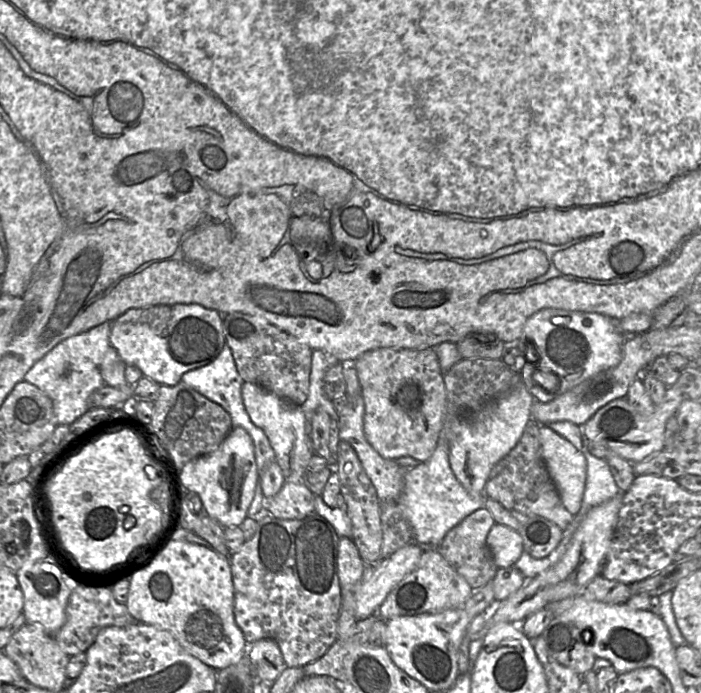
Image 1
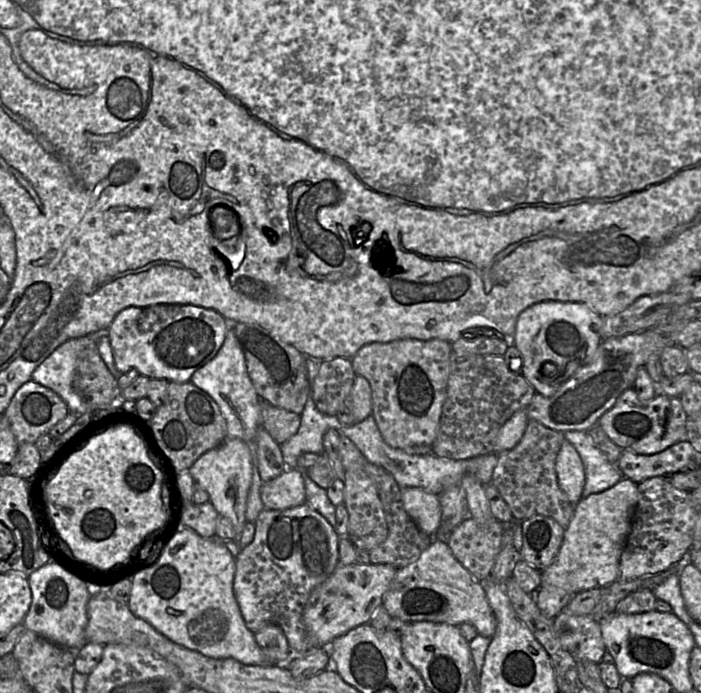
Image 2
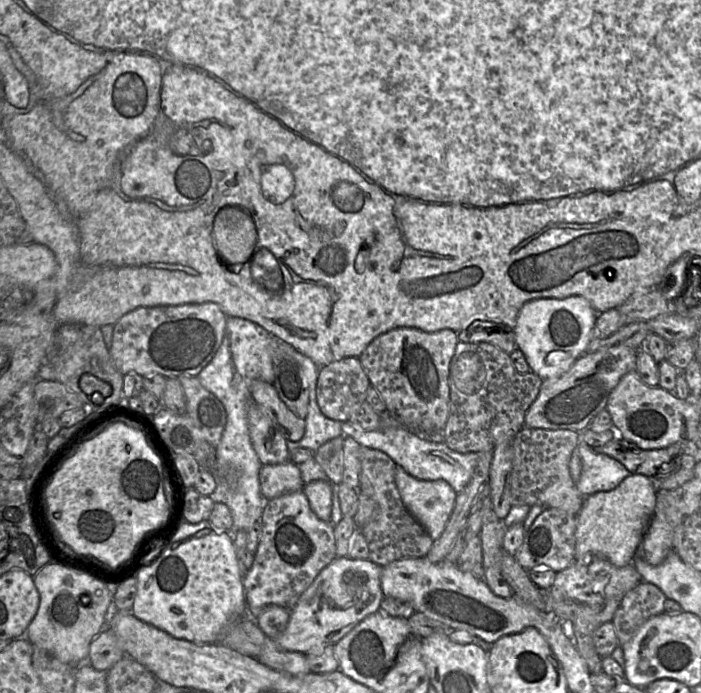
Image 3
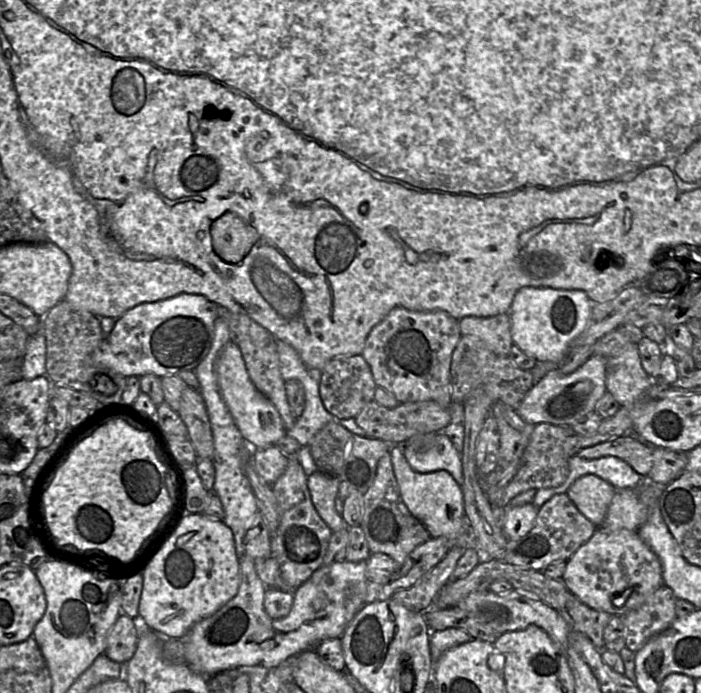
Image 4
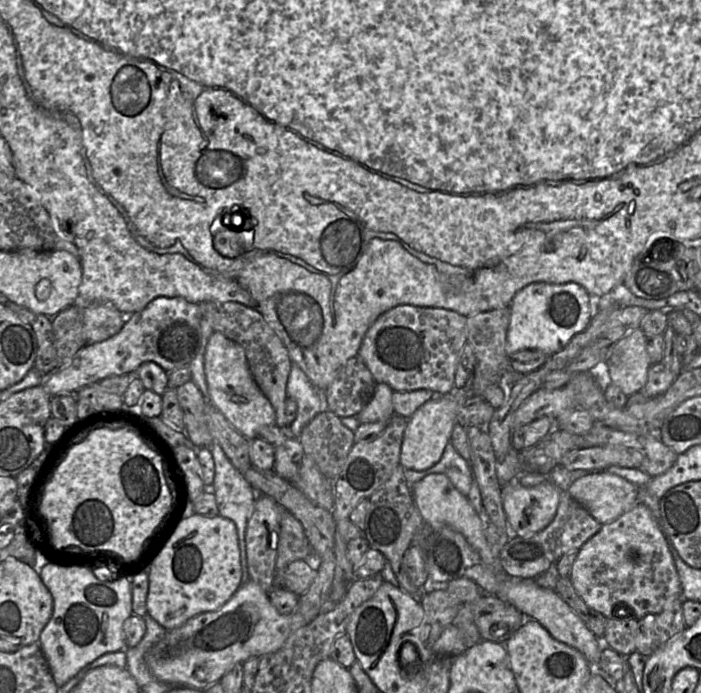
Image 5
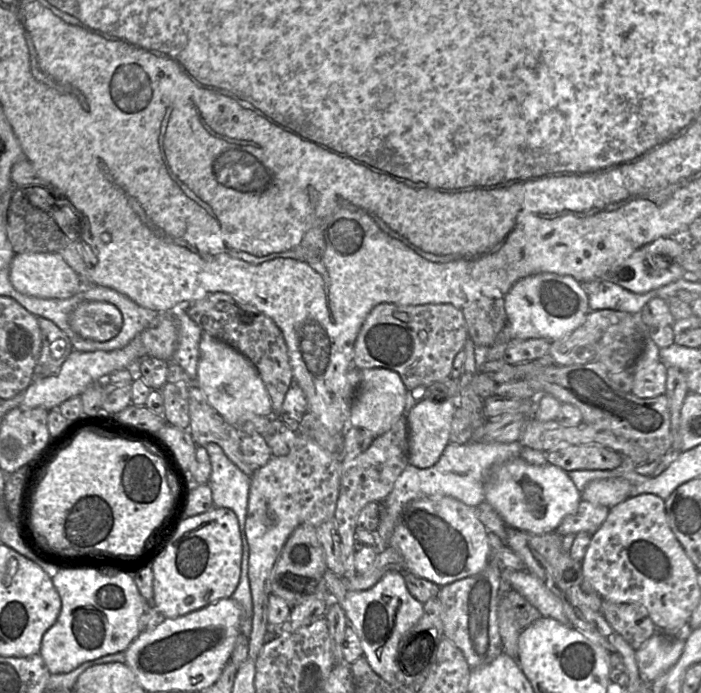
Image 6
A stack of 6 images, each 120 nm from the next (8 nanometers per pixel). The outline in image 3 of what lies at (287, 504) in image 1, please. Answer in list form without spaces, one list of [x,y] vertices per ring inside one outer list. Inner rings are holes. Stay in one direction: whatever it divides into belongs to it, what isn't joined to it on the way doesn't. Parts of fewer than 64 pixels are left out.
[[[291,460],[281,464],[262,465],[259,481],[261,494],[267,501],[302,490],[305,486],[298,465]]]

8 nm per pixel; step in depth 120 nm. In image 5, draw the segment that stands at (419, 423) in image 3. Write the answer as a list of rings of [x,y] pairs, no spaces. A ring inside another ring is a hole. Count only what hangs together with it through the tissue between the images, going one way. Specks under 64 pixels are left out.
[[[400,304],[382,313],[365,333],[358,355],[376,383],[385,383],[393,391],[427,389],[434,394],[449,394],[454,389],[454,376],[462,348],[467,343],[466,317],[444,308]]]

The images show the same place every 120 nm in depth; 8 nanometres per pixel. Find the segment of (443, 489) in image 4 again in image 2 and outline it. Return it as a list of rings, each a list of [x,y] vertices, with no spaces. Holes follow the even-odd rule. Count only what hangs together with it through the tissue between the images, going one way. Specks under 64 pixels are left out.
[[[401,488],[404,509],[418,527],[431,537],[441,524],[441,506],[436,494],[421,488]]]

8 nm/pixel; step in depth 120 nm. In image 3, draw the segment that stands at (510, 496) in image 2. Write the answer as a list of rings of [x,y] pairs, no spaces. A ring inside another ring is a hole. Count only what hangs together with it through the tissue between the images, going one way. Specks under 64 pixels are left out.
[[[523,427],[513,440],[510,502],[512,506],[541,505],[577,515],[585,497],[578,491],[569,471],[571,456],[576,452],[579,433],[568,429],[551,430]]]

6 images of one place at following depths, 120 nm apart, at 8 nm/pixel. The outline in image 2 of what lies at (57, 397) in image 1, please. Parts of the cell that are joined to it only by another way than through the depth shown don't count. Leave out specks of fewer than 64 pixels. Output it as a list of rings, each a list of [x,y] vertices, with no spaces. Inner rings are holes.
[[[95,332],[95,333],[83,336],[81,338],[69,339],[68,341],[66,341],[65,343],[60,345],[58,348],[56,348],[54,350],[54,352],[47,359],[45,359],[35,369],[35,371],[32,374],[32,378],[31,378],[32,381],[34,381],[36,383],[39,383],[39,384],[53,390],[55,393],[57,393],[67,404],[70,413],[74,413],[76,415],[83,415],[83,414],[88,413],[88,412],[93,412],[95,410],[100,410],[100,409],[95,409],[94,406],[91,405],[91,403],[84,400],[80,394],[77,394],[74,391],[73,386],[72,386],[72,382],[74,380],[75,369],[77,367],[77,356],[89,344],[97,344],[98,345],[99,354],[100,354],[101,358],[103,359],[103,361],[105,362],[107,368],[109,369],[109,371],[114,376],[118,377],[119,373],[118,373],[118,371],[115,367],[115,364],[114,364],[114,356],[113,356],[113,352],[112,352],[112,348],[111,348],[111,344],[110,344],[110,339],[107,335],[107,332],[106,333],[105,332]]]

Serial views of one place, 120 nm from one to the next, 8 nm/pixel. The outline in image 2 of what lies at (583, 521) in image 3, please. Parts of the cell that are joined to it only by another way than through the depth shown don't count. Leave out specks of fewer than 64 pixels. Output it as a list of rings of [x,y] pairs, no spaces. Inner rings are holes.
[[[626,477],[608,490],[582,498],[574,508],[556,560],[541,570],[541,587],[554,586],[576,595],[614,583],[619,577],[620,559],[638,500],[638,483]]]

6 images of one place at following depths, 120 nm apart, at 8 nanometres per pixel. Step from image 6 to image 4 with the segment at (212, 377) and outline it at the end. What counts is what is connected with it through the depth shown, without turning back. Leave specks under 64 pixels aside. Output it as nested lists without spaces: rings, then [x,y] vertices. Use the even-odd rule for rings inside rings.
[[[232,341],[221,349],[215,363],[222,398],[246,443],[252,449],[276,445],[286,435],[282,419],[271,403],[252,383],[239,347]]]

